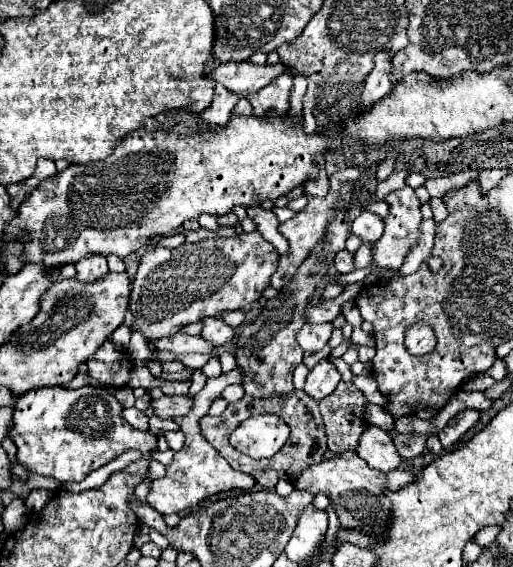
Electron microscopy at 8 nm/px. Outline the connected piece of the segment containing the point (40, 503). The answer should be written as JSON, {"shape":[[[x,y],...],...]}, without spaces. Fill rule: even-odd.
{"shape":[[[40,488],[40,490],[30,492],[28,498],[24,500],[24,504],[26,504],[26,508],[28,508],[30,512],[40,512],[40,510],[46,506],[46,502],[48,502],[50,498],[52,498],[52,492]]]}

